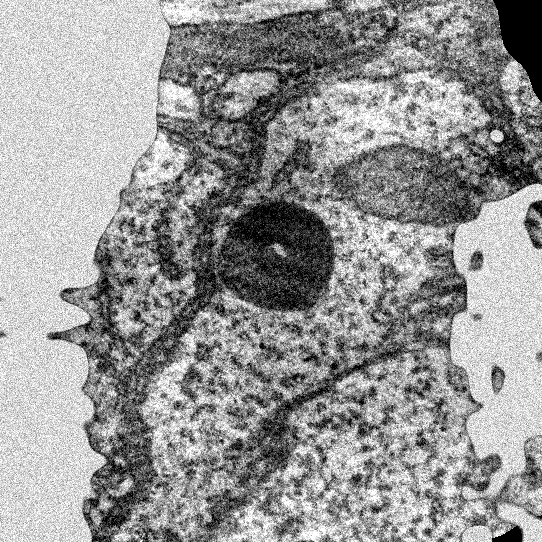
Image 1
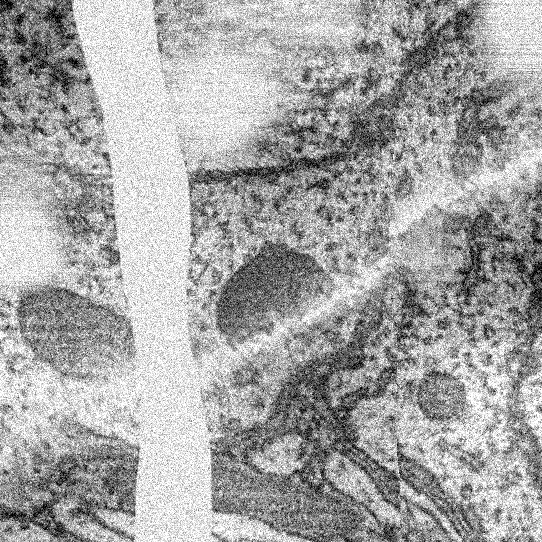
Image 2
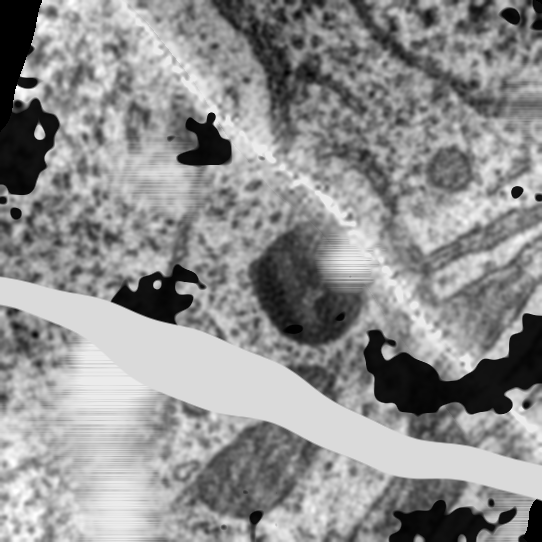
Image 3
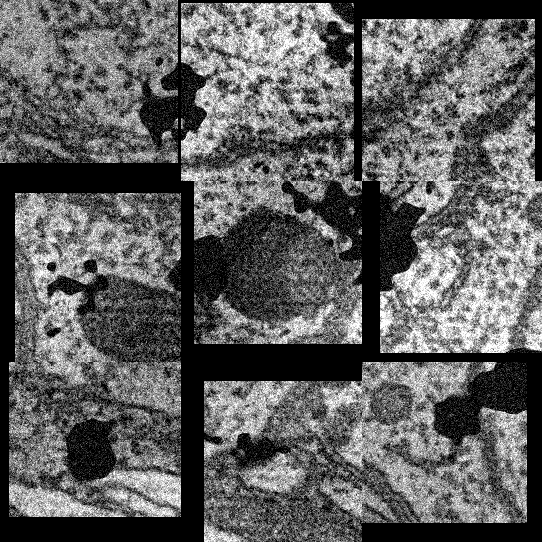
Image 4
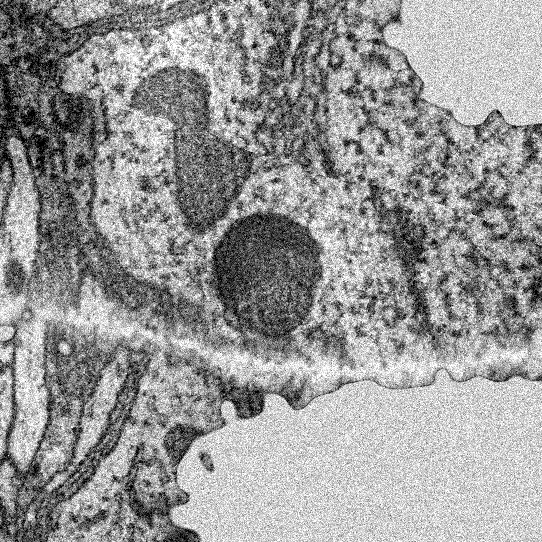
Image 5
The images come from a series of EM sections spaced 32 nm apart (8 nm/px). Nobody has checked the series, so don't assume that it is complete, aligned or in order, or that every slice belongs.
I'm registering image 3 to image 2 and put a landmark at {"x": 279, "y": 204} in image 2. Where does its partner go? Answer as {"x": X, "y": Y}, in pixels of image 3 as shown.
{"x": 213, "y": 253}

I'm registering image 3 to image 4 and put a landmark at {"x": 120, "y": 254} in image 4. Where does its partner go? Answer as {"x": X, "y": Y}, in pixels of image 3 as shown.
{"x": 188, "y": 454}

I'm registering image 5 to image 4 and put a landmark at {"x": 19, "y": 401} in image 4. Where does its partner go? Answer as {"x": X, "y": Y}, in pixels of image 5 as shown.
{"x": 33, "y": 36}

